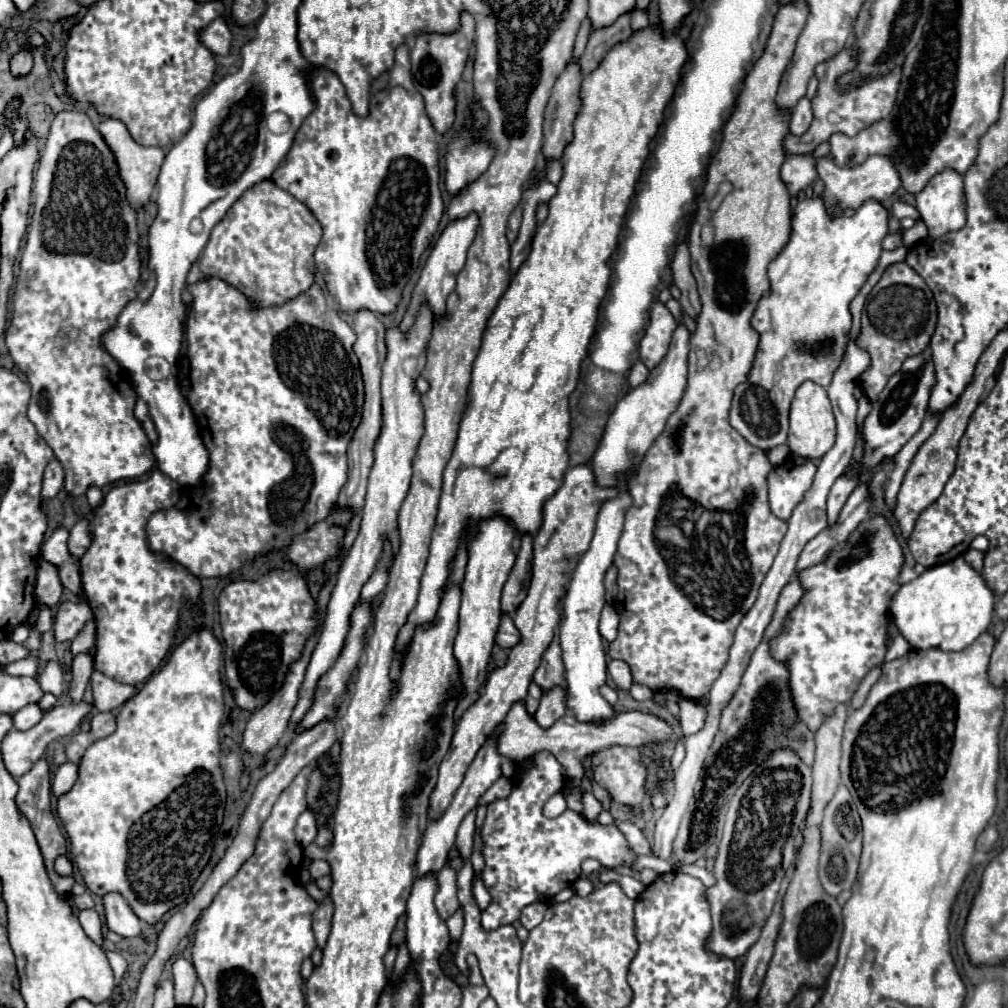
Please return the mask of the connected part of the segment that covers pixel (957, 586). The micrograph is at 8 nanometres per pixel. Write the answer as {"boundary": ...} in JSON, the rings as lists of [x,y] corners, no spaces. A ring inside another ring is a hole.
{"boundary":[[[958,557],[950,563],[930,567],[922,575],[918,575],[914,581],[900,585],[900,589],[892,597],[890,615],[892,622],[898,627],[898,631],[906,637],[908,643],[912,643],[914,649],[938,647],[942,651],[962,651],[970,643],[974,643],[982,633],[986,633],[990,629],[992,617],[994,617],[994,605],[996,605],[996,595],[988,587],[986,577],[980,571],[972,569],[964,561],[964,557]]]}

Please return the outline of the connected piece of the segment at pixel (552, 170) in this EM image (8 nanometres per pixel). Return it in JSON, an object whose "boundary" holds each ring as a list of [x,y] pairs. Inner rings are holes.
{"boundary":[[[552,161],[546,165],[546,179],[550,183],[558,183],[562,179],[563,169],[560,161]]]}

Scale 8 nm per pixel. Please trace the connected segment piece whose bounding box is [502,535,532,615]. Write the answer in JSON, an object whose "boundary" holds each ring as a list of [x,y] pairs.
{"boundary":[[[522,535],[516,563],[502,589],[502,611],[504,613],[512,615],[518,609],[518,605],[524,601],[528,585],[530,585],[530,577],[532,577],[532,537]]]}

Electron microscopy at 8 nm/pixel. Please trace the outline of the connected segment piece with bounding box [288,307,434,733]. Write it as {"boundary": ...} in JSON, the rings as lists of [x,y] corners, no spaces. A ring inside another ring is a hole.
{"boundary":[[[422,307],[418,313],[418,319],[414,327],[404,335],[398,331],[398,327],[386,331],[386,363],[382,369],[382,415],[384,415],[384,425],[382,433],[376,441],[374,449],[374,467],[368,477],[368,493],[366,493],[366,503],[362,509],[362,523],[358,537],[354,539],[348,555],[344,557],[330,601],[326,605],[326,619],[324,619],[324,629],[318,637],[318,643],[312,651],[306,677],[300,689],[298,703],[292,711],[288,731],[296,731],[298,723],[304,719],[304,715],[310,711],[316,699],[316,689],[318,681],[324,673],[328,673],[336,659],[340,657],[348,631],[352,627],[352,611],[356,609],[362,593],[362,585],[372,577],[378,561],[382,559],[384,553],[384,541],[390,537],[390,533],[398,527],[398,511],[402,507],[402,501],[406,499],[410,491],[410,479],[412,479],[412,459],[416,455],[420,437],[424,433],[424,407],[420,401],[420,393],[416,391],[416,379],[420,377],[424,365],[426,365],[426,347],[432,335],[432,313],[430,309]]]}

